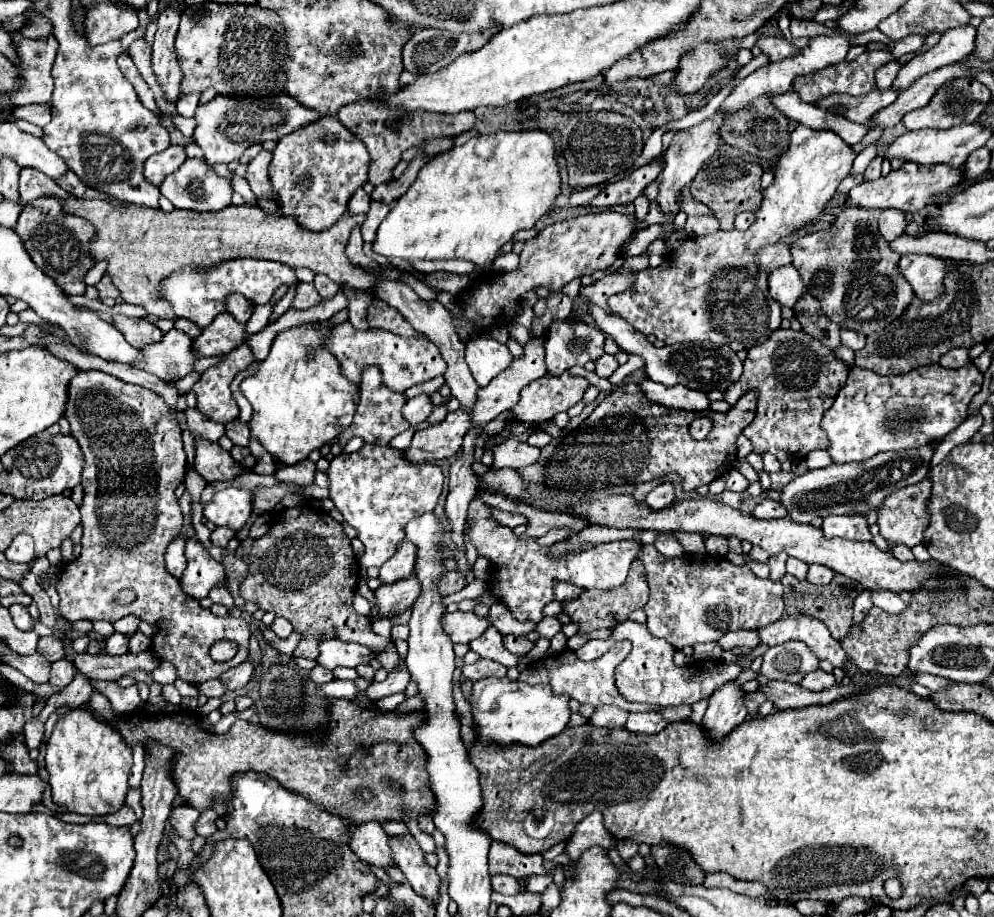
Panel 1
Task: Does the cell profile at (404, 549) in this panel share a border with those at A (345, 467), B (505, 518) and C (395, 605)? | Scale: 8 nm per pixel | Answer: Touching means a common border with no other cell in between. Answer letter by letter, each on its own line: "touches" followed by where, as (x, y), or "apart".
A: touches (392, 555)
B: apart
C: touches (397, 580)

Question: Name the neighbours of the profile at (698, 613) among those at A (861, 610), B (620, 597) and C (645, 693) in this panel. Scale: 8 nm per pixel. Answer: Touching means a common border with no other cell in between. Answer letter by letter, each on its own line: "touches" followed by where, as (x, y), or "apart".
A: apart
B: touches (646, 580)
C: touches (659, 637)

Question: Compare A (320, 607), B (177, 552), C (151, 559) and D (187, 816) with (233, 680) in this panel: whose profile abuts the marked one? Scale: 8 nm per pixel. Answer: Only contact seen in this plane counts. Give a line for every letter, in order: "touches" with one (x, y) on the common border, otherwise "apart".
A: apart
B: apart
C: touches (233, 666)
D: apart

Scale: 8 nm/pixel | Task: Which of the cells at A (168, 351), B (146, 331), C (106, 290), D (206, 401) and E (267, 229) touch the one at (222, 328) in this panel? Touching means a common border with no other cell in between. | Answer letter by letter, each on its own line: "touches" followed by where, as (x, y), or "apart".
A: touches (195, 348)
B: apart
C: apart
D: touches (235, 347)
E: apart

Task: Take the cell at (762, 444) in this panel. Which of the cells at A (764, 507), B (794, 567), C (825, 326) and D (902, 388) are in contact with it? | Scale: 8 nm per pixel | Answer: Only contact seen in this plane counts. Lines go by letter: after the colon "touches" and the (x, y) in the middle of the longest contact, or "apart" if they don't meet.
A: apart
B: apart
C: touches (818, 340)
D: touches (821, 424)

